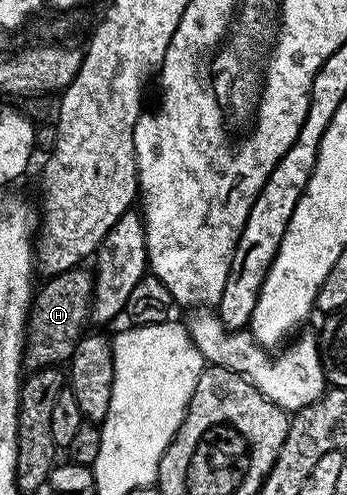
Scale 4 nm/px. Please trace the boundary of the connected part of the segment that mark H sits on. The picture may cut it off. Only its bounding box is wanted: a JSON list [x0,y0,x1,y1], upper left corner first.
[24,266,94,369]

